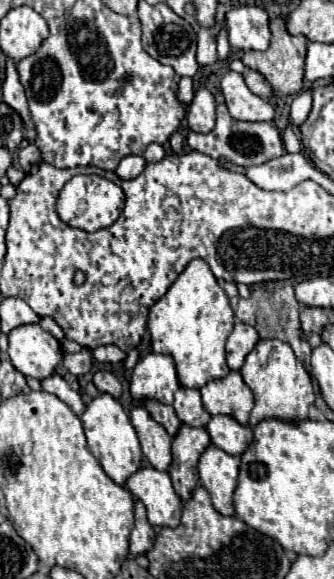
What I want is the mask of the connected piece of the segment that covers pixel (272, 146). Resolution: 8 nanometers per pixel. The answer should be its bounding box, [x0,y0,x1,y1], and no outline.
[187,105,283,167]

